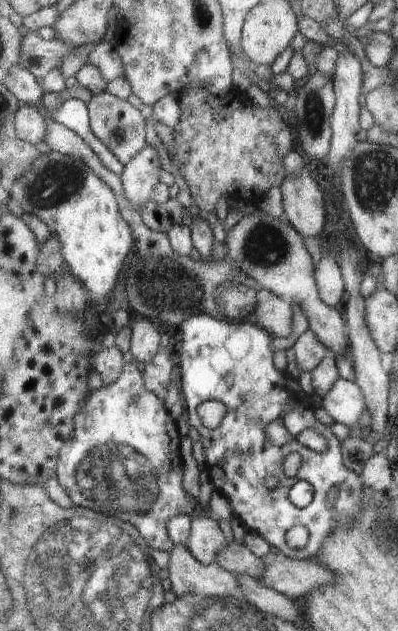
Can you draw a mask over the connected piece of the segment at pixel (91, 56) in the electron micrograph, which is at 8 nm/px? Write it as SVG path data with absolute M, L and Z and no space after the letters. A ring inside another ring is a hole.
M103 41L98 46L94 46L89 52L85 64L96 64L96 66L102 70L104 78L106 78L109 83L118 80L118 78L122 78L122 76L127 76L124 58L122 58L120 52L112 46L110 41Z

